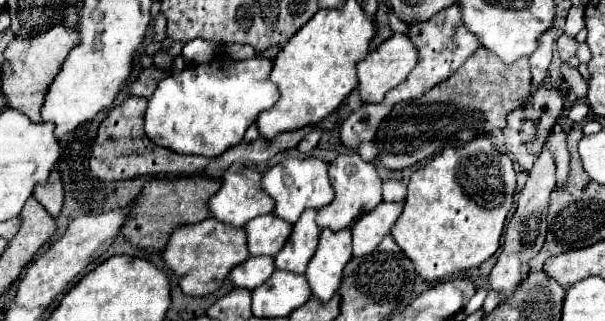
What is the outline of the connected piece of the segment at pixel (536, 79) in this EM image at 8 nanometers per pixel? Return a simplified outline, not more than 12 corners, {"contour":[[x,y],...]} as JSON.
{"contour":[[557,23],[529,57],[533,87],[547,79]]}

